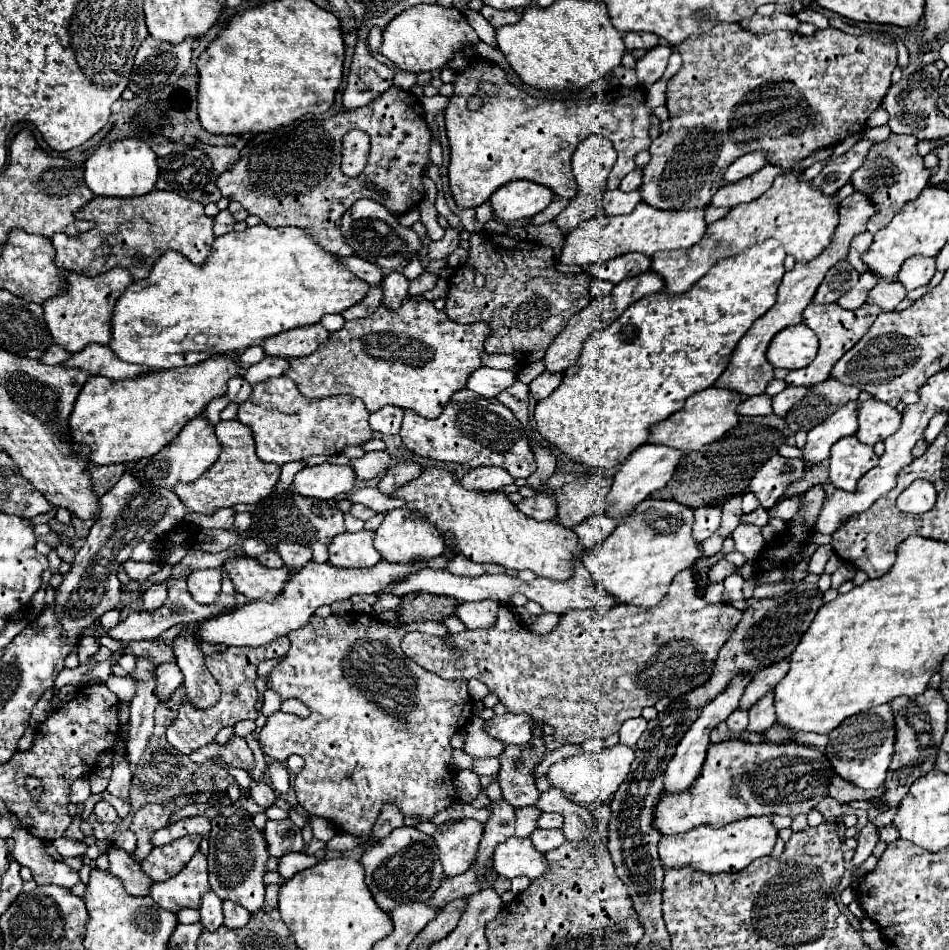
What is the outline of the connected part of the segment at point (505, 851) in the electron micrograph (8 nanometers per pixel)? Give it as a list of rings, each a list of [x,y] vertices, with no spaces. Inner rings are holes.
[[[512,837],[496,847],[496,873],[506,879],[526,875],[536,879],[548,871],[548,863],[542,853],[538,853],[530,839]]]

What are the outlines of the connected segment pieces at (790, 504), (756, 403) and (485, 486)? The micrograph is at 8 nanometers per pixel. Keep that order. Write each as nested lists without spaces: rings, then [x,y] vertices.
[[[784,499],[782,502],[775,504],[769,511],[772,518],[777,517],[785,521],[789,521],[798,511],[799,499]]]
[[[762,393],[758,397],[748,397],[738,405],[736,413],[738,415],[770,415],[772,413],[772,399],[766,393]]]
[[[476,467],[470,469],[460,483],[470,491],[498,491],[500,487],[512,485],[514,479],[502,467]]]

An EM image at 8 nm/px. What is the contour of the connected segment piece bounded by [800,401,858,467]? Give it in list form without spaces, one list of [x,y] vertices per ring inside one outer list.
[[[858,401],[848,403],[848,405],[840,407],[834,415],[830,415],[826,421],[822,421],[814,429],[810,429],[808,441],[800,449],[802,451],[802,461],[806,463],[806,467],[828,459],[830,447],[834,445],[834,441],[856,433],[856,429],[858,429],[856,407],[858,407]]]

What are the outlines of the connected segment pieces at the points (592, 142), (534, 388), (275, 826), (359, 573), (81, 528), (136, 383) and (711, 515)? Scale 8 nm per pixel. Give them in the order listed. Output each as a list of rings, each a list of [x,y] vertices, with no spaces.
[[[590,135],[586,137],[578,149],[574,151],[574,157],[572,157],[572,171],[574,171],[574,177],[578,181],[578,195],[570,201],[570,205],[554,219],[554,223],[564,231],[572,231],[574,227],[578,227],[584,219],[590,219],[590,217],[598,217],[598,207],[600,207],[600,201],[602,201],[602,195],[606,191],[606,177],[612,169],[612,165],[616,163],[616,151],[612,147],[612,143],[600,135]]]
[[[544,371],[542,375],[538,375],[532,383],[530,383],[530,395],[536,399],[536,401],[542,401],[546,399],[560,383],[562,383],[562,373],[560,375],[554,375],[550,371]]]
[[[290,819],[268,821],[264,827],[264,833],[266,833],[266,845],[270,851],[270,857],[280,859],[286,853],[294,853],[294,851],[304,849],[300,827],[290,823]]]
[[[380,559],[378,565],[370,569],[340,569],[330,563],[318,565],[310,561],[306,567],[302,567],[298,573],[292,575],[292,579],[286,583],[282,595],[272,601],[250,601],[244,607],[240,607],[234,613],[212,617],[202,623],[202,629],[198,629],[198,639],[208,641],[212,645],[224,643],[224,645],[248,645],[248,647],[260,647],[276,637],[282,637],[298,627],[304,627],[314,611],[322,605],[332,605],[334,601],[350,599],[352,595],[370,595],[380,593],[382,587],[388,587],[390,583],[396,583],[398,579],[406,579],[406,575],[412,575],[422,567],[424,563],[386,563]]]
[[[70,511],[70,515],[72,515],[72,525],[74,525],[74,529],[76,529],[76,537],[86,537],[88,535],[88,531],[90,531],[90,527],[94,525],[94,519],[76,519],[76,515]]]
[[[218,355],[198,365],[176,367],[140,375],[134,381],[110,381],[106,377],[90,377],[68,419],[72,441],[90,447],[88,461],[94,465],[136,463],[152,457],[166,447],[180,429],[200,415],[206,405],[226,393],[228,379],[240,375],[240,365],[232,357]]]
[[[698,507],[696,509],[696,521],[694,521],[694,537],[696,541],[704,541],[720,527],[720,507]]]

